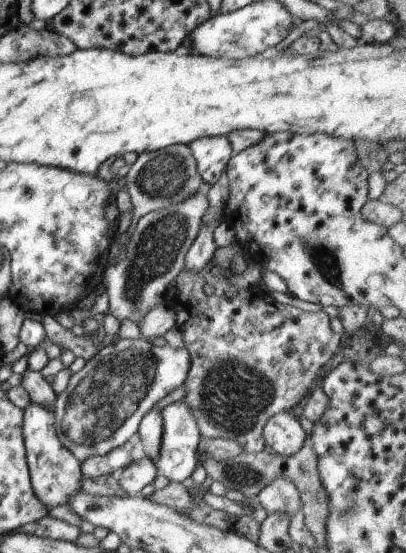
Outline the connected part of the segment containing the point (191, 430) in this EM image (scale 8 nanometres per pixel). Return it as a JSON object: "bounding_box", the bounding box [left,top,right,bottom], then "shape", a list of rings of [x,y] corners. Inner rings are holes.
{"bounding_box":[154,401,199,483],"shape":[[[175,401],[166,405],[160,414],[162,417],[161,443],[154,466],[156,466],[158,474],[165,476],[169,482],[181,483],[192,474],[197,464],[199,430],[185,402],[182,404],[180,401]]]}

